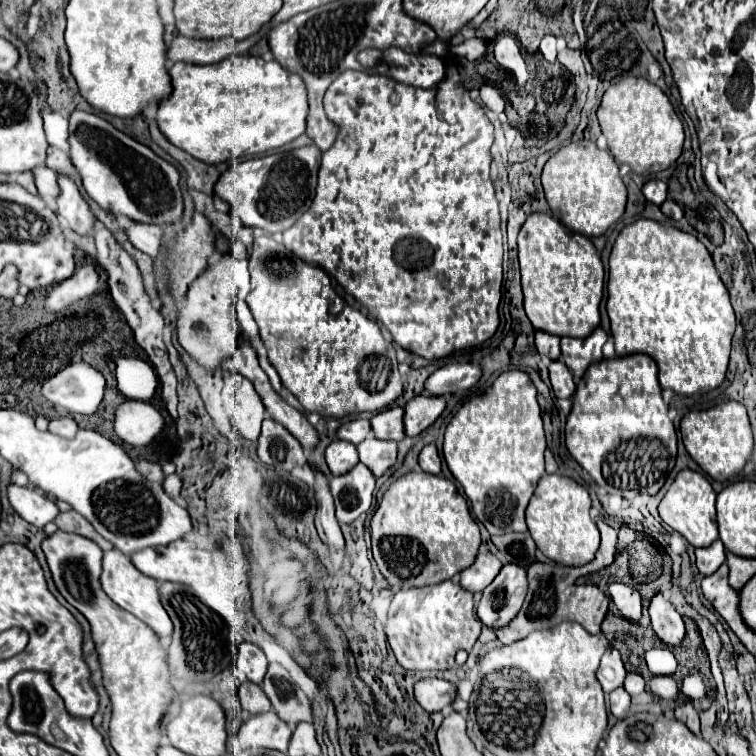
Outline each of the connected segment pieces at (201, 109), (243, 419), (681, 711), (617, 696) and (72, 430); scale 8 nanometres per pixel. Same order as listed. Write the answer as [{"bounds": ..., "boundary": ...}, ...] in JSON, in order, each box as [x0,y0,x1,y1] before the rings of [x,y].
[{"bounds":[158,55,310,165],"boundary":[[[232,55],[216,65],[206,67],[176,63],[168,73],[174,91],[164,105],[158,107],[158,127],[170,143],[204,163],[216,165],[234,157],[260,155],[294,141],[306,131],[306,117],[310,109],[306,85],[302,77],[286,71],[276,61],[264,61],[262,57],[252,55]]]},{"bounds":[222,369,264,441],"boundary":[[[222,369],[222,379],[226,383],[222,395],[228,419],[242,437],[256,441],[260,435],[260,425],[264,421],[262,399],[246,377]]]},{"bounds":[674,703,700,735],"boundary":[[[684,703],[684,705],[678,705],[674,709],[674,717],[678,721],[682,721],[694,735],[700,735],[700,721],[698,721],[698,711],[692,703]]]},{"bounds":[610,687,630,717],"boundary":[[[622,687],[614,689],[610,693],[610,711],[612,711],[612,715],[622,717],[628,711],[628,707],[630,707],[630,695]]]},{"bounds":[48,417,78,437],"boundary":[[[62,417],[62,419],[54,419],[50,421],[48,431],[56,433],[56,435],[64,435],[64,437],[74,437],[78,431],[78,425],[72,417]]]}]

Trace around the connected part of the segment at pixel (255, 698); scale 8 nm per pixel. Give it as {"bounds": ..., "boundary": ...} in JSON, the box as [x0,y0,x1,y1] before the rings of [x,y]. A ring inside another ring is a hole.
{"bounds":[238,681,270,715],"boundary":[[[242,681],[238,693],[240,693],[242,709],[248,711],[250,715],[264,713],[266,709],[270,709],[270,701],[268,701],[268,697],[264,695],[264,691],[262,691],[260,685],[250,683],[250,681]]]}

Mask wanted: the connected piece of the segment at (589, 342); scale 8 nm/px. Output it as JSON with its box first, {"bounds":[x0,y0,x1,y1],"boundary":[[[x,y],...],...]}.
{"bounds":[560,327,608,381],"boundary":[[[596,327],[584,339],[574,339],[574,337],[562,337],[560,339],[562,361],[568,365],[568,369],[572,371],[576,381],[580,381],[580,377],[584,375],[588,365],[602,359],[602,345],[606,343],[606,339],[608,337],[606,337],[602,327]]]}

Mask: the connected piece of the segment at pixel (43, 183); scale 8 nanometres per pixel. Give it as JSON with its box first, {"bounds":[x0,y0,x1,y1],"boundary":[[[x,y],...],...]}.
{"bounds":[34,167,58,199],"boundary":[[[36,167],[34,171],[34,183],[38,187],[38,193],[42,197],[56,199],[58,197],[58,185],[56,185],[56,173],[48,167]]]}

